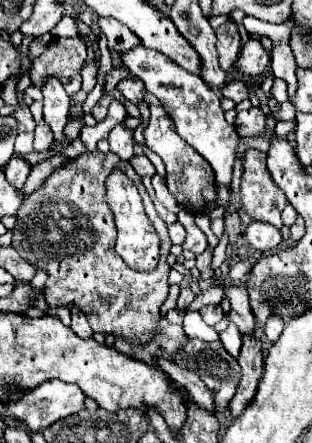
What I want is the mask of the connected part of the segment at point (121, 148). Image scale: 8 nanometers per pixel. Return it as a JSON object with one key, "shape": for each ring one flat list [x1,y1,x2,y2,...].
{"shape":[[116,124,108,134,110,150,118,154,122,160,130,160,134,156,134,130,126,128,126,124]]}

